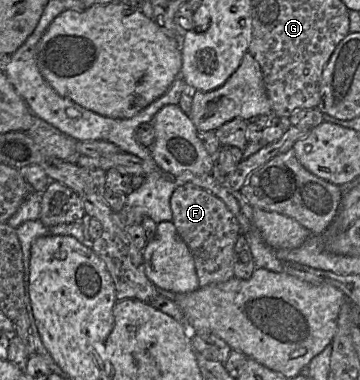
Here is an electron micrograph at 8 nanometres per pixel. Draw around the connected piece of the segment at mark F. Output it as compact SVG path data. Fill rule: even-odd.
M185 183L174 190L170 205L172 223L193 255L199 286L223 283L233 278L234 247L241 230L226 204L210 192L192 183Z

